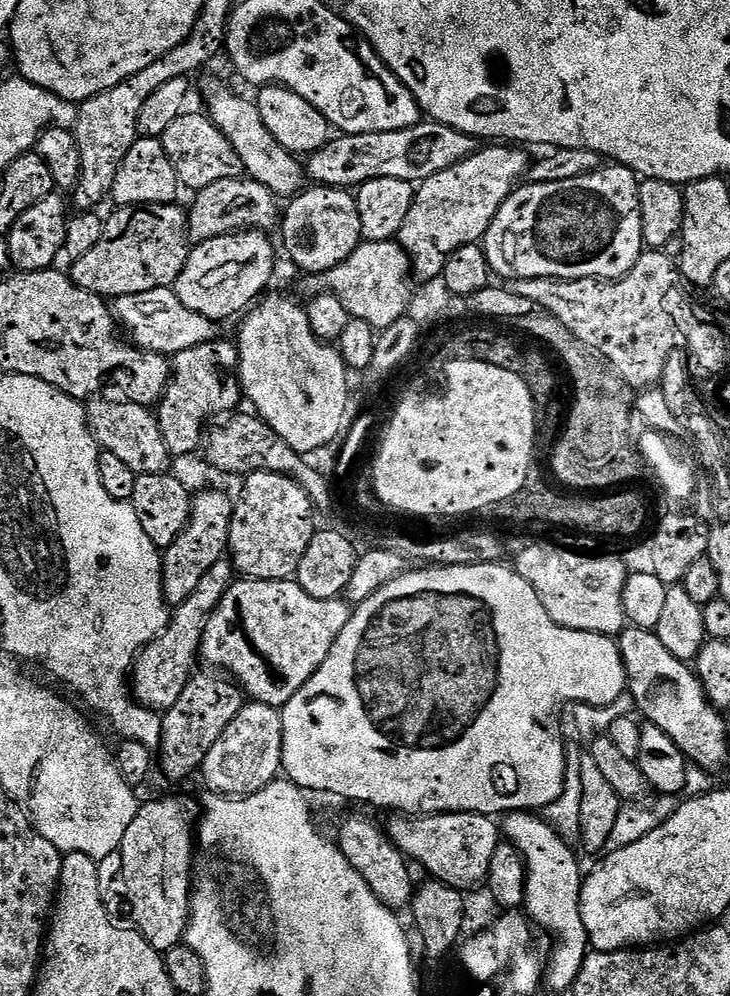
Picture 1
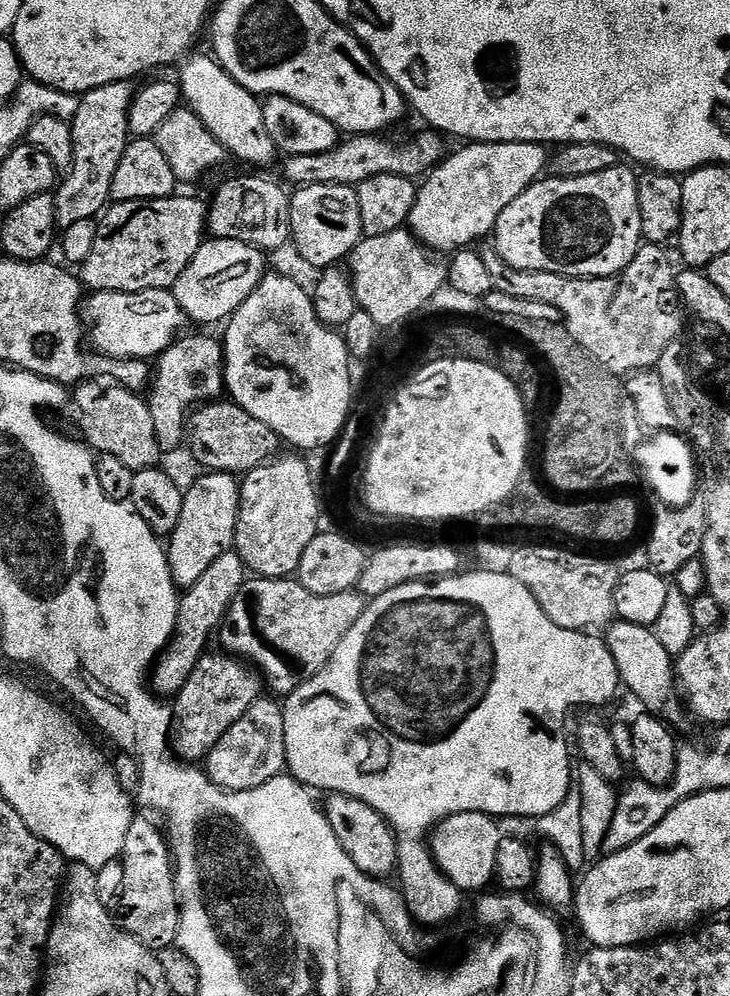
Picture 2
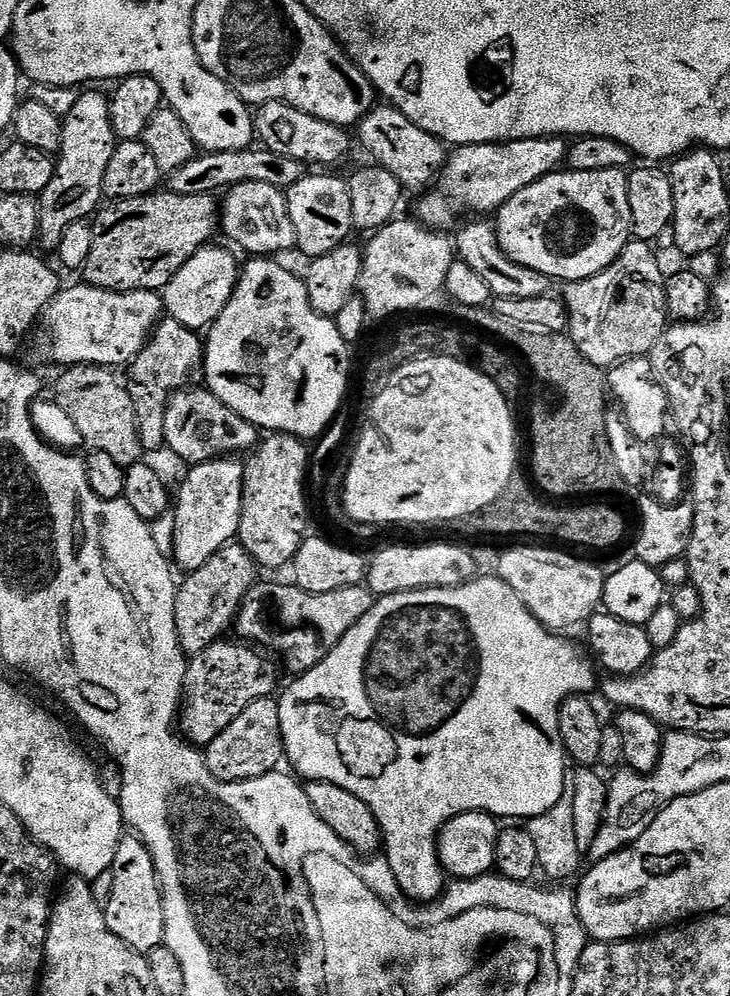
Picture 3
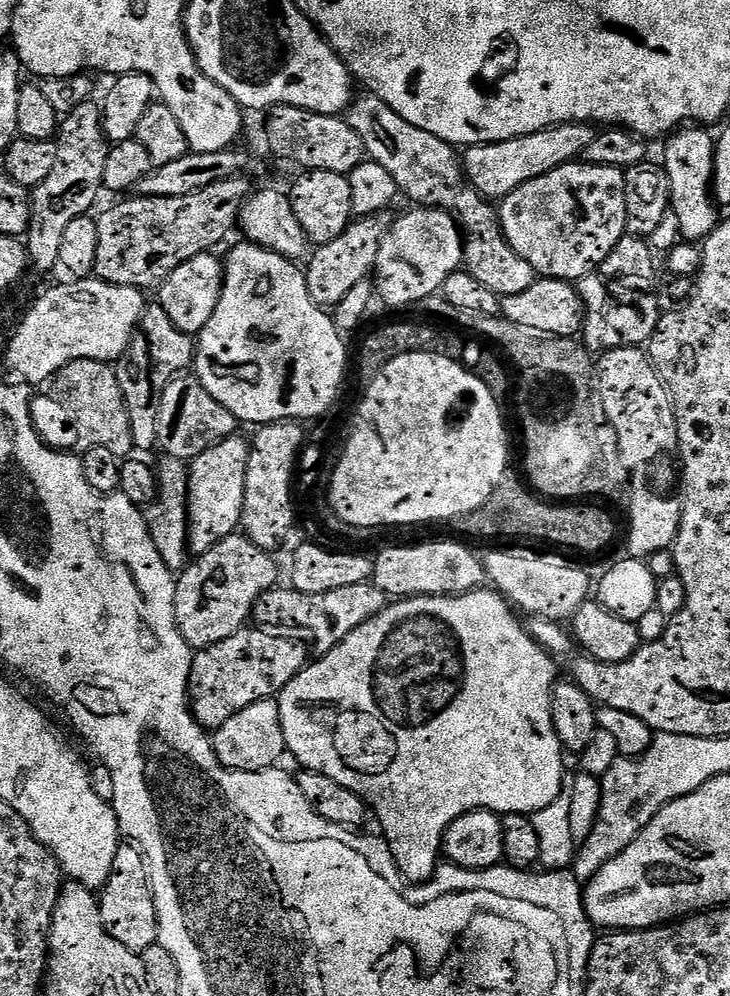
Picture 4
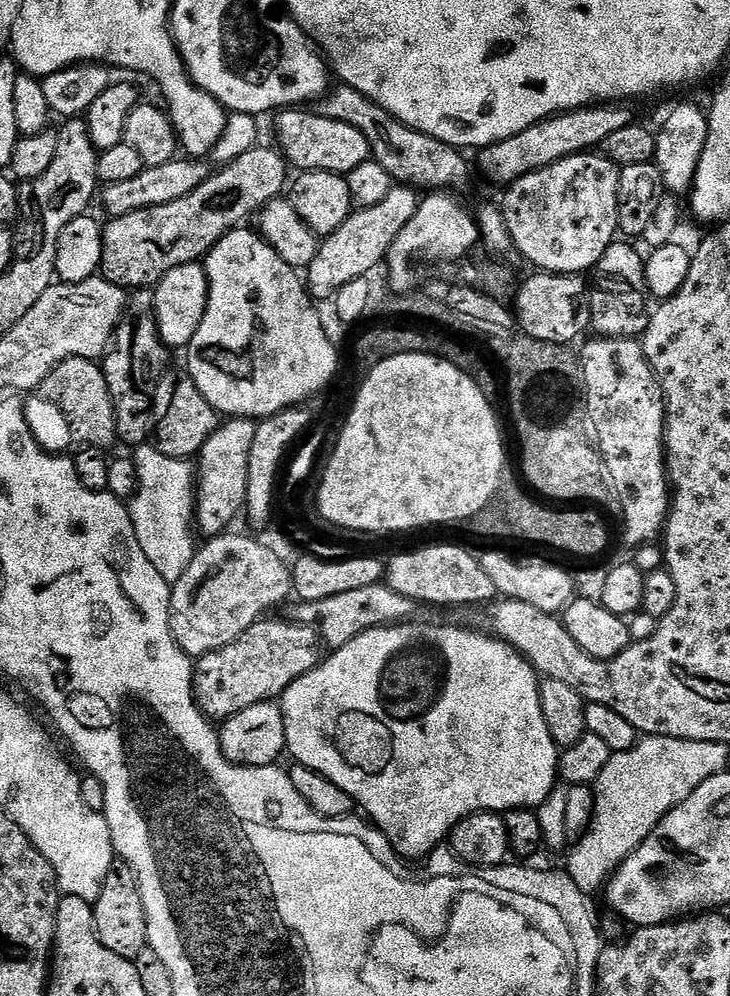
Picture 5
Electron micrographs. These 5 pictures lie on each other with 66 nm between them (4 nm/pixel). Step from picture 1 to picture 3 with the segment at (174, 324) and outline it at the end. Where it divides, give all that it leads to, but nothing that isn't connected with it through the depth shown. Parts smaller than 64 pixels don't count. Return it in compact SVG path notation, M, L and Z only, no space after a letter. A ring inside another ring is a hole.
M87 282L79 283L61 290L42 313L42 328L44 324L44 336L48 339L48 352L53 362L61 366L100 365L109 370L115 369L115 364L130 365L162 319L164 301L161 293L111 292Z

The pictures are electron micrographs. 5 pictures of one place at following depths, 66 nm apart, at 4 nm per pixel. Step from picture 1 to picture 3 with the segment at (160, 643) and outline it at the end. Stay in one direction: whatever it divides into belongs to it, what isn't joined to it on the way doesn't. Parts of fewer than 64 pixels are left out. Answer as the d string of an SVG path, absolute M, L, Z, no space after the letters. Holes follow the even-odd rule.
M233 542L218 550L206 566L198 566L198 570L187 573L179 581L176 589L176 633L180 646L189 657L198 655L206 646L221 639L224 632L233 627L236 615L240 612L240 603L244 596L257 583L258 566L250 558L250 554L239 542Z

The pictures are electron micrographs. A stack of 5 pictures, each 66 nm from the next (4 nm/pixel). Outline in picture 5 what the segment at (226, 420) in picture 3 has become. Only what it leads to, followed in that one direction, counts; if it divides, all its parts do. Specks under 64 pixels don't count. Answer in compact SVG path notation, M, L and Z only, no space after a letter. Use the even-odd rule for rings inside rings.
M187 371L168 372L160 380L156 392L154 388L154 403L150 408L156 415L156 440L154 446L162 454L192 458L200 453L202 446L214 434L222 423L221 413L216 411L206 398L202 398L202 390L192 383Z

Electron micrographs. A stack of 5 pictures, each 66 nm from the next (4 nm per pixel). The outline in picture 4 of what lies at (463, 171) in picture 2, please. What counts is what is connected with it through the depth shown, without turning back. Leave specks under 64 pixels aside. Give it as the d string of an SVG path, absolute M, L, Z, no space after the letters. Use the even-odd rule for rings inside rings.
M559 124L522 138L510 138L506 142L474 144L465 151L468 153L463 153L462 167L473 188L487 199L499 202L518 190L518 186L542 174L550 174L550 170L558 170L563 164L579 161L590 142L596 140L596 134L597 129L591 124Z

